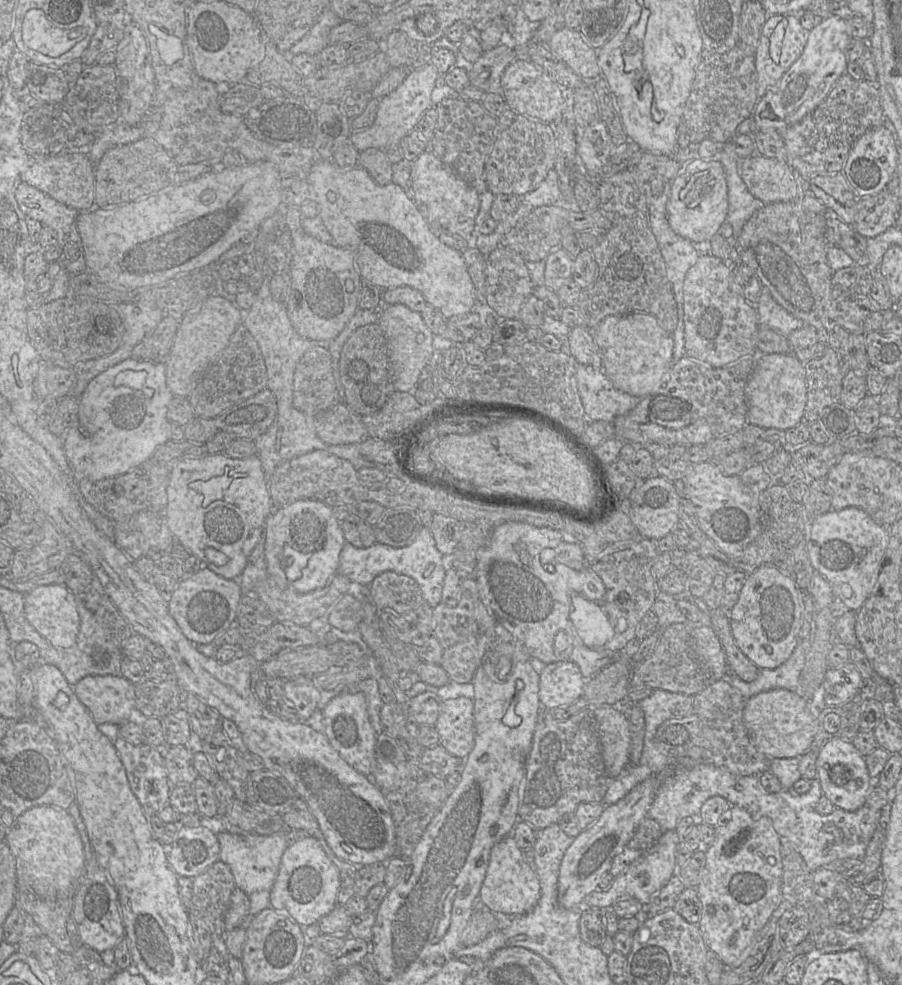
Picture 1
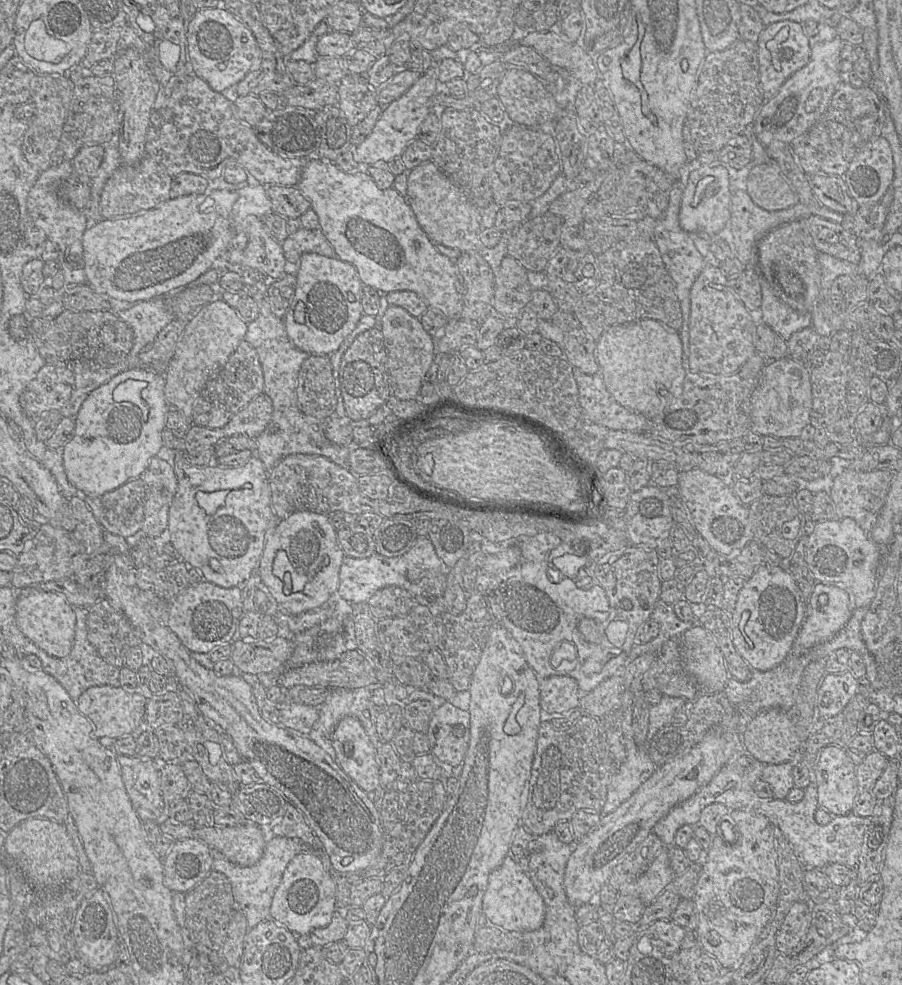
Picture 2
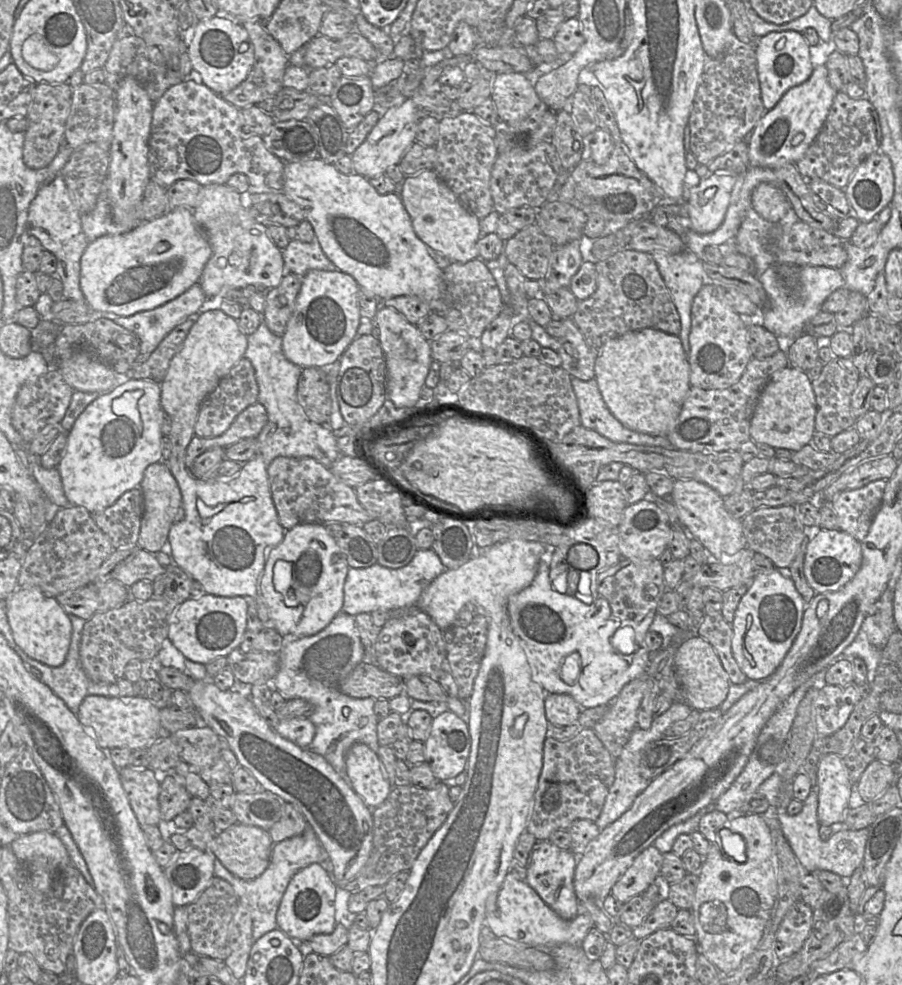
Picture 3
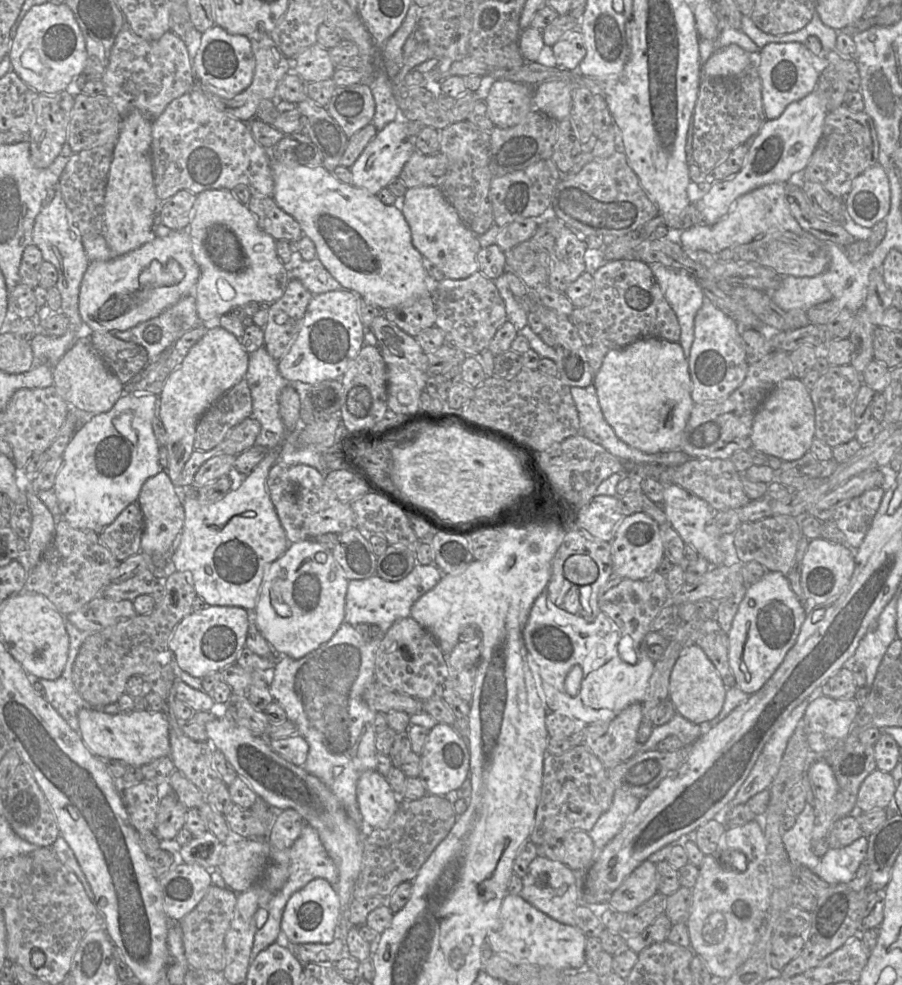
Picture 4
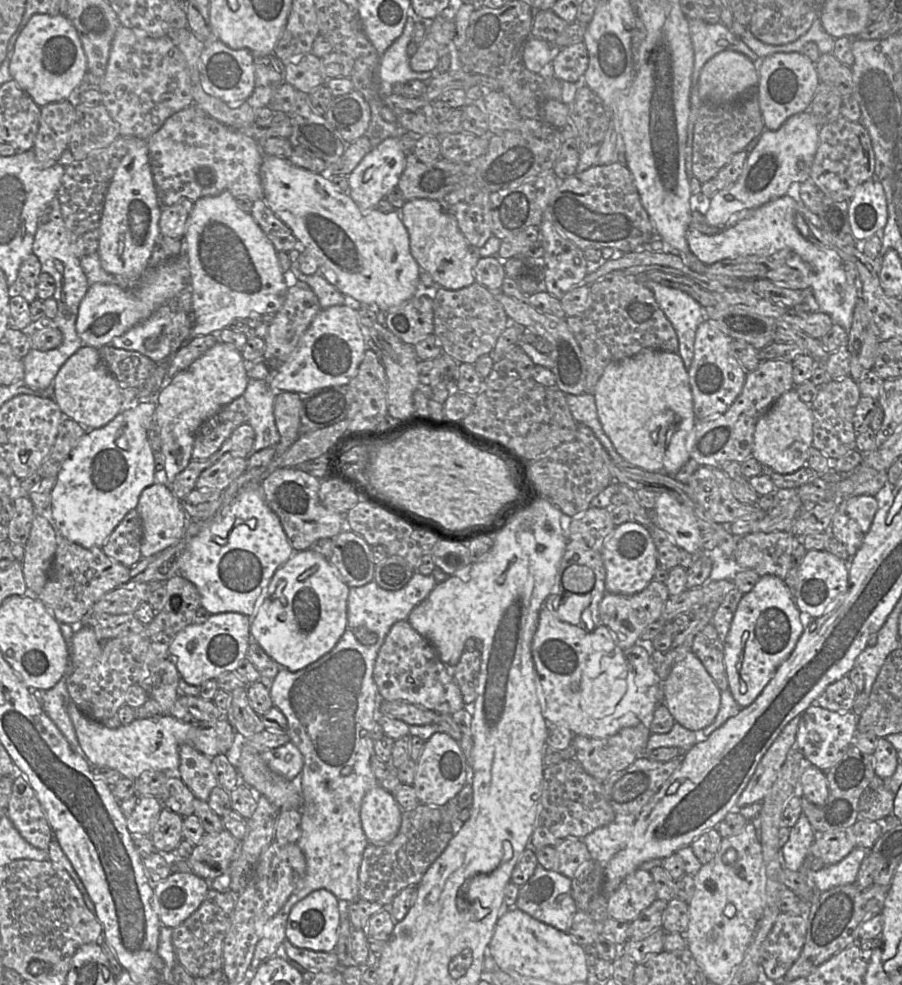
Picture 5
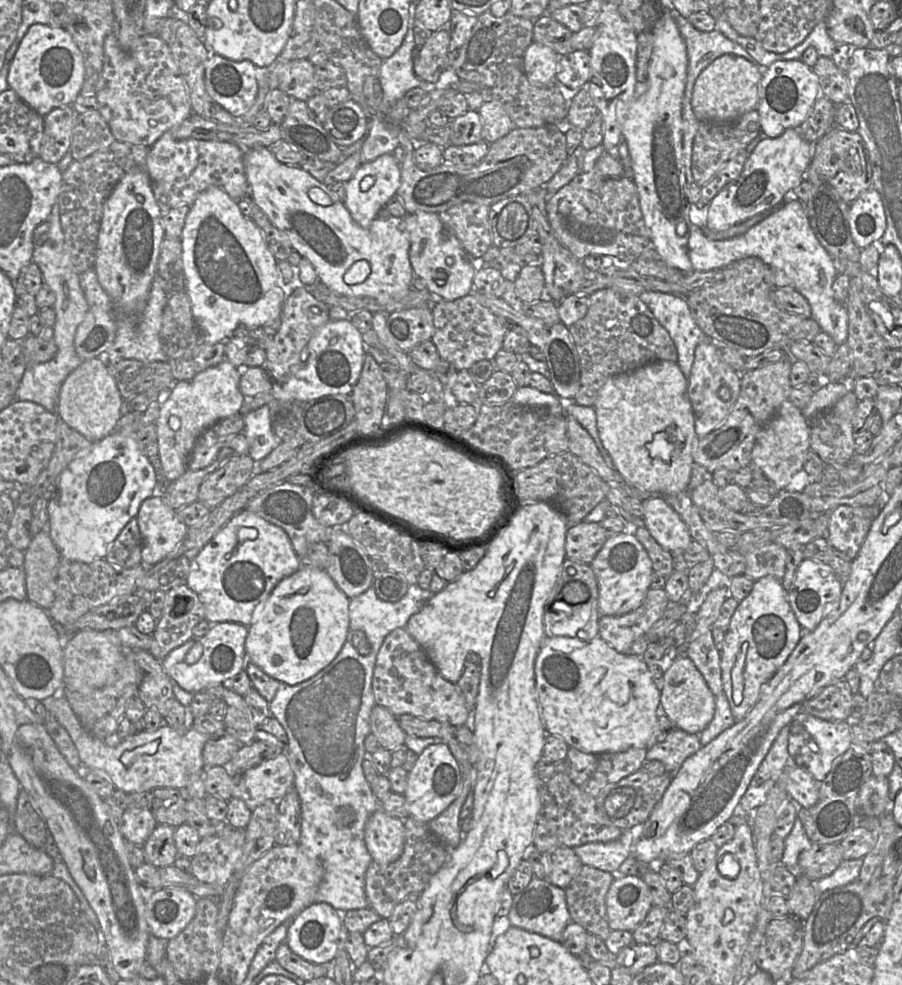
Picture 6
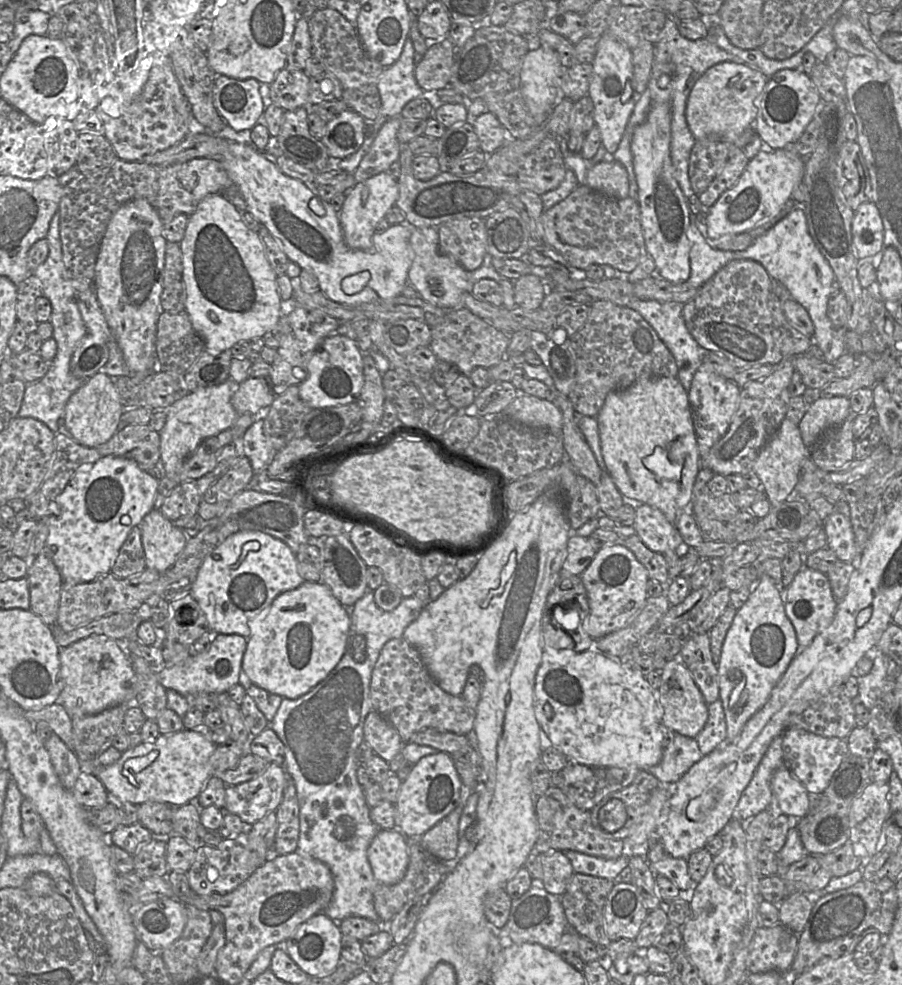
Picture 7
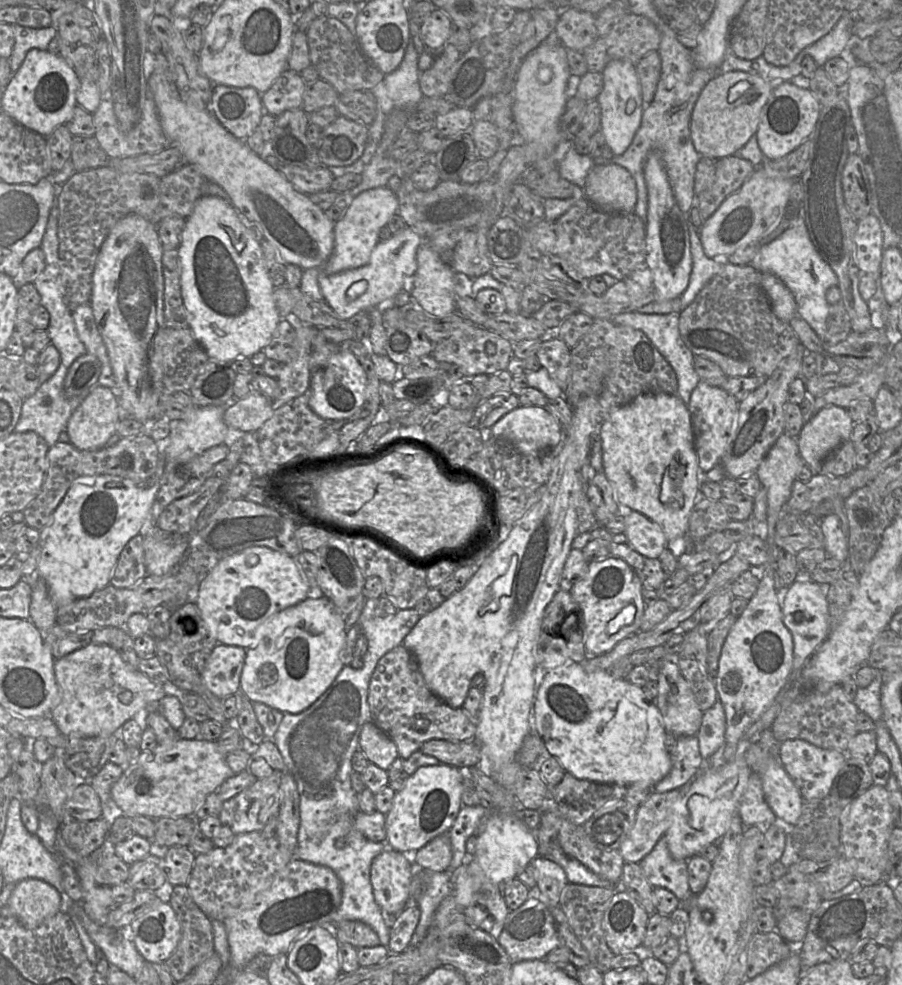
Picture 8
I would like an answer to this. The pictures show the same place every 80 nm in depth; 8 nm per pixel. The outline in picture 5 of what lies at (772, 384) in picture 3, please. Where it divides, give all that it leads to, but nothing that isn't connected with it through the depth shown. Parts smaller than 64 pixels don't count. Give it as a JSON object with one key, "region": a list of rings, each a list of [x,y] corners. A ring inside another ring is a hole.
{"region":[[[795,388],[782,394],[757,421],[752,456],[762,465],[779,474],[791,474],[802,468],[813,444],[813,413],[810,404],[803,402]]]}

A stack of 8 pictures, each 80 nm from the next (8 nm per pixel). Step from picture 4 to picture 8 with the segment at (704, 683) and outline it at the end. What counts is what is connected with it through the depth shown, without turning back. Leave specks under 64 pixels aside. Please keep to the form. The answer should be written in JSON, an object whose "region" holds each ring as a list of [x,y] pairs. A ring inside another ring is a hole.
{"region":[[[663,660],[660,663],[656,706],[666,732],[676,737],[697,735],[703,711],[676,662]]]}

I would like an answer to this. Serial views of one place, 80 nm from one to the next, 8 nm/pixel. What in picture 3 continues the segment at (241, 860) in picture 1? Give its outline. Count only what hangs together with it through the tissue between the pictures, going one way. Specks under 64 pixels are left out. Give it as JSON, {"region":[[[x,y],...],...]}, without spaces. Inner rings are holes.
{"region":[[[308,825],[299,836],[273,844],[269,865],[257,878],[252,880],[238,878],[218,860],[215,860],[214,875],[229,882],[234,888],[238,901],[247,903],[253,922],[254,943],[264,934],[278,928],[276,915],[291,878],[301,869],[314,863],[321,864],[328,875],[335,880],[332,862],[319,842],[313,828]]]}

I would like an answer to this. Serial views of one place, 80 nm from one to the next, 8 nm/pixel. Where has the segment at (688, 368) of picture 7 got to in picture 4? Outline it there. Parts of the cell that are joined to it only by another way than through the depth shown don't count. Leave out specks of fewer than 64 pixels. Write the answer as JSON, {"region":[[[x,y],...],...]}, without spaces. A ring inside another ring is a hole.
{"region":[[[653,262],[650,267],[678,318],[681,329],[679,342],[685,358],[689,359],[694,341],[695,316],[704,301],[702,288],[686,270],[675,270],[659,262]]]}

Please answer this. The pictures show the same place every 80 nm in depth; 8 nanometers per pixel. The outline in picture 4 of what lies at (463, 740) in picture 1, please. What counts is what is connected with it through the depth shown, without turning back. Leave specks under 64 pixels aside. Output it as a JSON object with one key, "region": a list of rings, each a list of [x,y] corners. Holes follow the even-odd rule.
{"region":[[[437,723],[430,729],[420,754],[420,777],[425,781],[427,793],[438,796],[456,796],[458,788],[469,774],[469,748],[466,739],[452,726]]]}

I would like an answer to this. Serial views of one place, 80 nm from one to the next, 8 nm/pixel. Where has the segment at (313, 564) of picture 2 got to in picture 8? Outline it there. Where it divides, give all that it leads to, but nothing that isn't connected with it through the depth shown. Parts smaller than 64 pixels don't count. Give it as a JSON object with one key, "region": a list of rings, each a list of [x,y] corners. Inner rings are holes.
{"region":[[[325,596],[308,597],[274,614],[257,628],[252,646],[246,649],[239,691],[243,691],[252,703],[263,703],[283,714],[301,713],[330,687],[340,673],[343,668],[341,651],[345,641],[346,624],[333,603]]]}

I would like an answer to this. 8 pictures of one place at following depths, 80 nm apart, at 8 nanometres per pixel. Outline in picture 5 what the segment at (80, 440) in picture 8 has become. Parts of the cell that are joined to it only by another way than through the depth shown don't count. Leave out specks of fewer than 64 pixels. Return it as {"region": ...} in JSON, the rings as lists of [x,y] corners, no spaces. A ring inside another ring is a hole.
{"region":[[[82,345],[58,371],[53,381],[53,398],[64,417],[79,423],[85,431],[101,428],[121,411],[121,388],[97,349]]]}

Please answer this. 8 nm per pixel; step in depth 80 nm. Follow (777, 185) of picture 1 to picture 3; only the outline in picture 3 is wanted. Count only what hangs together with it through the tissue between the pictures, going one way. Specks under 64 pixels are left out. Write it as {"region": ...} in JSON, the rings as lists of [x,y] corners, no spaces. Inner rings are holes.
{"region":[[[761,183],[753,192],[752,206],[764,219],[779,223],[792,205],[781,188],[771,183]]]}

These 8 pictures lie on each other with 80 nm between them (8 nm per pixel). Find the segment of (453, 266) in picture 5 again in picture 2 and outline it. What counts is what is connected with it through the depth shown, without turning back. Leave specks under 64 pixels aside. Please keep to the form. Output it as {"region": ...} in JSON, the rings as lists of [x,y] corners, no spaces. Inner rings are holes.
{"region":[[[427,160],[408,172],[406,199],[418,224],[434,244],[458,249],[461,252],[479,252],[482,245],[481,211],[432,160]]]}

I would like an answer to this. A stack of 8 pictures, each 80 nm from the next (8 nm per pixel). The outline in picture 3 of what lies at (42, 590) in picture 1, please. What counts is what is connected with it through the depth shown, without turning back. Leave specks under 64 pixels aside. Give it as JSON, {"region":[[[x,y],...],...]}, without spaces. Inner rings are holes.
{"region":[[[38,587],[17,588],[6,601],[6,614],[15,643],[28,657],[50,667],[59,667],[64,663],[72,626],[69,615],[56,597],[42,592]]]}

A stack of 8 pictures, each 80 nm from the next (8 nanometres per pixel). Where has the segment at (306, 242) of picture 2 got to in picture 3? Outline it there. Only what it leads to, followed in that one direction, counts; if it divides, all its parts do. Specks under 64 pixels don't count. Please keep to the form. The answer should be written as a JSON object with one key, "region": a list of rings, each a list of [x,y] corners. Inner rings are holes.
{"region":[[[316,237],[309,243],[302,242],[297,238],[290,240],[287,247],[281,251],[286,272],[296,274],[301,278],[310,270],[336,269],[324,254]]]}

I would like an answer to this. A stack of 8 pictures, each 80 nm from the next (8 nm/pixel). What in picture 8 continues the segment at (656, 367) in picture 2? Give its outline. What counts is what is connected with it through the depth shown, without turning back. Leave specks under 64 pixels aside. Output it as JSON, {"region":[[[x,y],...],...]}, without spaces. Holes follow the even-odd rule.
{"region":[[[641,394],[609,414],[600,425],[599,439],[602,442],[603,472],[617,501],[657,523],[668,543],[678,538],[685,539],[691,512],[700,497],[700,486],[703,483],[688,405],[678,394]]]}

